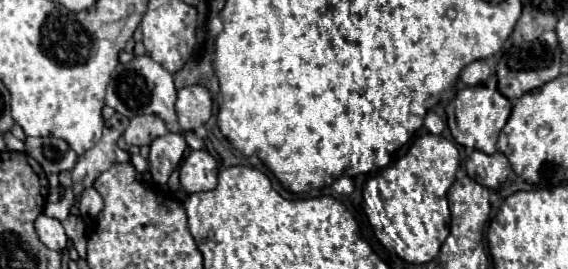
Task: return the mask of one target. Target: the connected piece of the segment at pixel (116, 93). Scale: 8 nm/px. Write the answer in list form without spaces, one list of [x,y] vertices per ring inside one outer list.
[[[143,55],[143,57],[135,57],[127,65],[119,65],[115,69],[115,73],[107,85],[105,103],[129,119],[135,115],[141,115],[141,113],[149,113],[149,115],[155,113],[167,125],[171,125],[177,121],[175,99],[177,99],[177,91],[175,91],[171,73],[165,71],[157,61],[151,61],[151,57]]]

